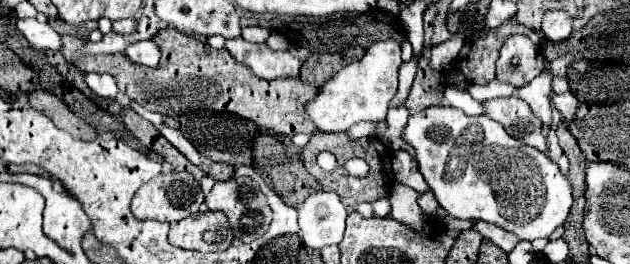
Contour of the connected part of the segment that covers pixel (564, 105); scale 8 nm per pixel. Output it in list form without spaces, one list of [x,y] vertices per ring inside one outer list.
[[[551,92],[549,100],[551,100],[553,108],[557,108],[565,120],[571,120],[575,116],[575,110],[577,110],[579,102],[577,102],[577,98],[571,92],[563,92],[563,94]]]

